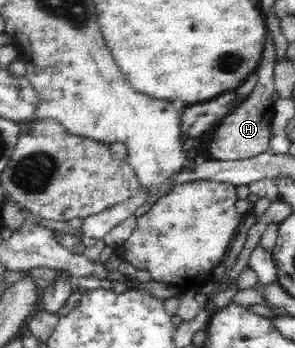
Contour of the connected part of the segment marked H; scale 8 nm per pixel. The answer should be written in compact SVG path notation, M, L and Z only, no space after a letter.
M267 35L262 59L255 71L257 82L251 93L243 98L234 110L226 115L220 123L212 129L210 157L218 161L237 161L269 152L270 125L274 114L275 79L274 70L276 63L275 45L272 37Z

